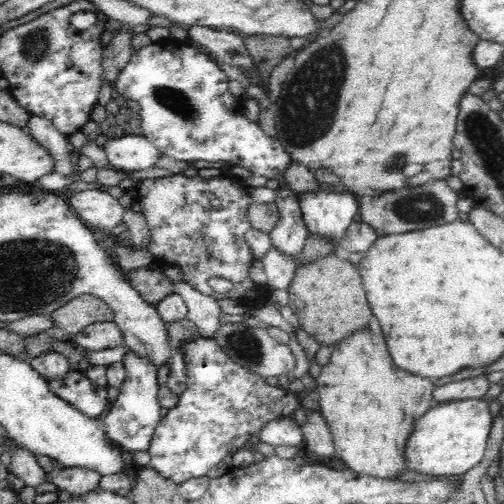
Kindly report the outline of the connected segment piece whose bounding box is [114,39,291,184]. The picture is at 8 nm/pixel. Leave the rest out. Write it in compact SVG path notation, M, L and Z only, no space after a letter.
M160 40L134 51L129 64L120 72L114 89L125 99L138 106L142 135L166 156L182 162L230 162L246 167L256 176L264 176L271 184L288 170L291 158L283 143L266 135L257 123L250 122L243 114L242 102L229 93L229 78L209 56L198 52L187 43Z

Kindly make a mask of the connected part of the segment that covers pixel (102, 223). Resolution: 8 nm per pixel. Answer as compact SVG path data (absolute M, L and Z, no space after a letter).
M82 190L68 194L66 197L69 206L74 208L77 217L92 230L118 226L124 220L125 208L118 198L110 196L108 192L98 190Z

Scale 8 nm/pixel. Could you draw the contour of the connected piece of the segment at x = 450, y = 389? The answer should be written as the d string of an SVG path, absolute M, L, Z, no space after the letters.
M487 373L463 379L460 381L449 382L441 386L436 386L433 390L433 404L445 403L453 400L482 399L482 396L490 388L490 380Z

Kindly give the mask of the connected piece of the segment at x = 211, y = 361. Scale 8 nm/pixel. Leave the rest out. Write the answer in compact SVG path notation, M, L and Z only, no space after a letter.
M202 336L196 340L182 339L179 347L182 346L184 346L186 390L179 394L179 403L160 419L155 428L148 450L151 460L147 465L176 485L191 478L206 476L208 470L218 466L230 452L244 448L246 442L251 439L257 440L266 422L280 418L290 419L290 415L301 406L298 393L279 388L277 385L272 386L266 381L266 377L234 362L215 339L204 339Z

